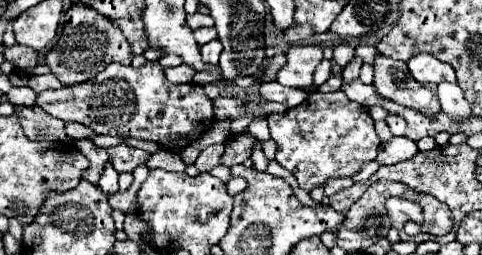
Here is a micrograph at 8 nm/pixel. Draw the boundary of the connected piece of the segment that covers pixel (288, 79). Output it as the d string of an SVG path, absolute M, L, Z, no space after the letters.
M291 46L287 50L287 62L277 72L277 82L291 88L307 88L313 84L313 72L323 60L319 46Z

